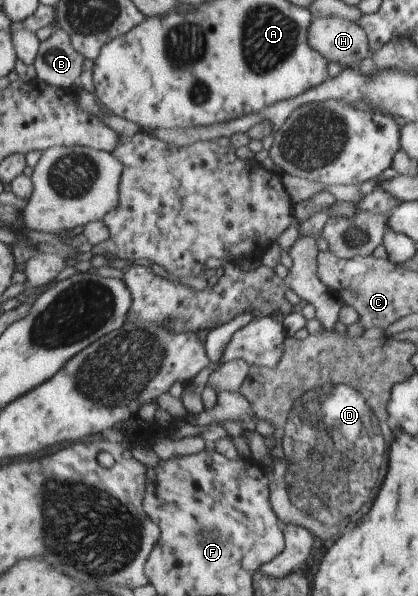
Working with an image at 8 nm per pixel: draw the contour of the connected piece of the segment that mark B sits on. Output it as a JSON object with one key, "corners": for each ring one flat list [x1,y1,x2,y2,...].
{"corners":[[59,27,42,43,35,62,37,79,55,87,73,90,79,85,87,59,87,56,75,47,72,35]]}

